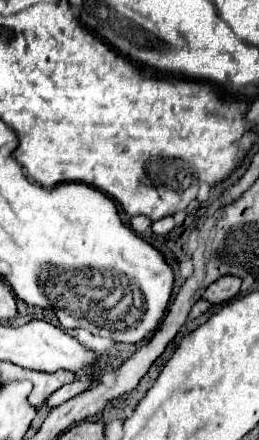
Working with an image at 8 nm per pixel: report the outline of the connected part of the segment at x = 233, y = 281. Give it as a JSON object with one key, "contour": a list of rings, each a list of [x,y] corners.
{"contour":[[[227,275],[227,277],[221,277],[221,279],[217,279],[215,283],[211,283],[211,285],[205,289],[205,293],[203,293],[201,299],[209,301],[209,303],[213,303],[213,305],[221,305],[221,303],[227,303],[227,301],[231,301],[233,297],[237,297],[239,289],[241,289],[241,279]]]}

